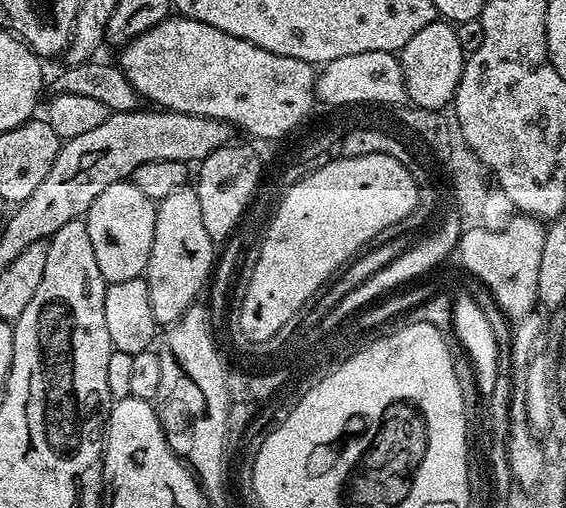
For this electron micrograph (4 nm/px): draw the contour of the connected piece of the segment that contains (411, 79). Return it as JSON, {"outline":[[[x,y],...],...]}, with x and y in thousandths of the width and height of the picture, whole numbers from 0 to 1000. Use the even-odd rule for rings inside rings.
{"outline":[[[772,35],[751,59],[737,59],[723,83],[703,104],[705,126],[712,132],[712,152],[719,171],[719,197],[733,213],[781,217],[804,193],[804,179],[814,161],[822,106],[814,83],[807,83],[804,55],[795,45]]]}

